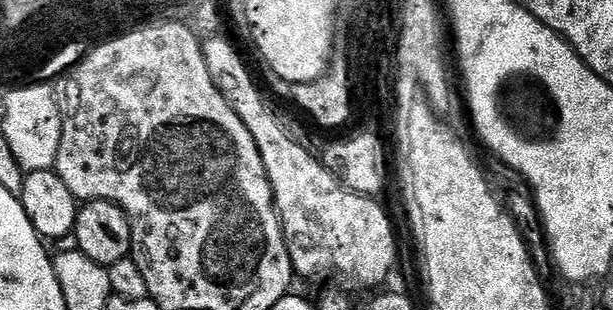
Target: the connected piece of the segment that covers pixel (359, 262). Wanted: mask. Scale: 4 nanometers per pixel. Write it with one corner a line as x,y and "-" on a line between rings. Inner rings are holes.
223,36
208,37
203,42
203,55
213,84
217,84
233,112
241,116
261,152
261,160
265,160
265,172
275,197
275,211
279,216
287,214
287,218
279,218
279,222
283,225
294,273
303,278
331,278
336,274
359,286
385,285
399,258
395,226
386,208
374,197
355,194
342,186
316,155
314,158
301,143
287,135
278,116
267,110
267,102
258,84
251,79
242,56
-
293,202
297,204
295,226
291,226
291,222
285,224
285,220
293,216

